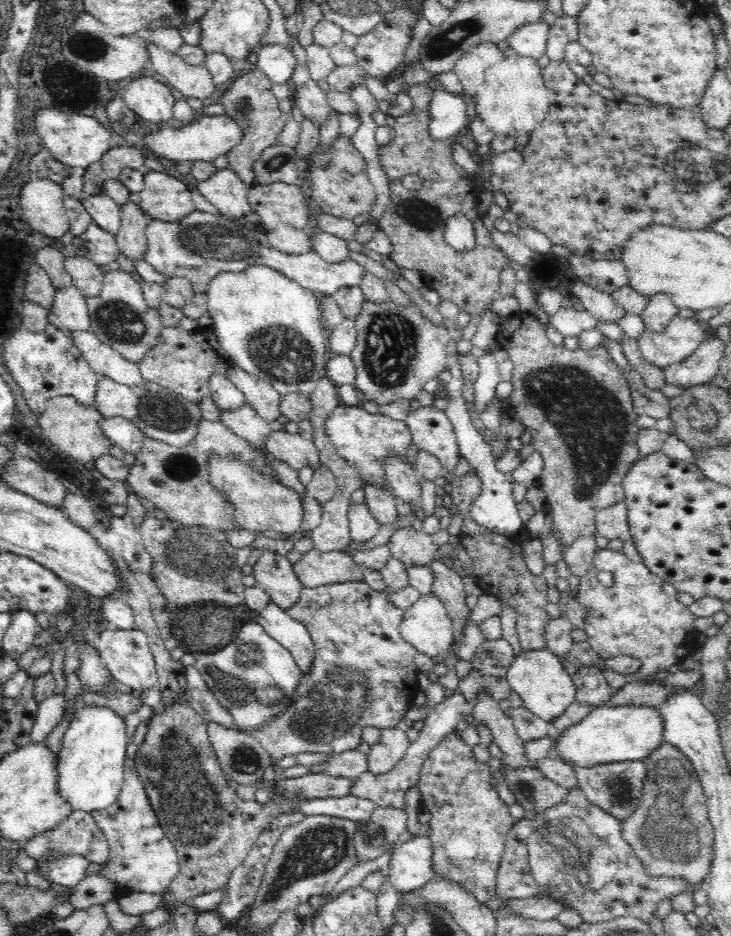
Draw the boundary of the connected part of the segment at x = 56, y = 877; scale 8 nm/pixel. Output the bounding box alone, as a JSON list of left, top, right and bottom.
[38,855,90,887]

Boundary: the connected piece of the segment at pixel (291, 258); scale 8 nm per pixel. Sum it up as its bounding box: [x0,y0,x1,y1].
[144,210,367,295]

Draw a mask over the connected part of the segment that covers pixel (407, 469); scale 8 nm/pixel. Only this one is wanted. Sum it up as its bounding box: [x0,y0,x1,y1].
[385,455,422,504]

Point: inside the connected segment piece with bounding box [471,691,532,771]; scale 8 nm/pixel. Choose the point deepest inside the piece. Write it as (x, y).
(487, 711)

